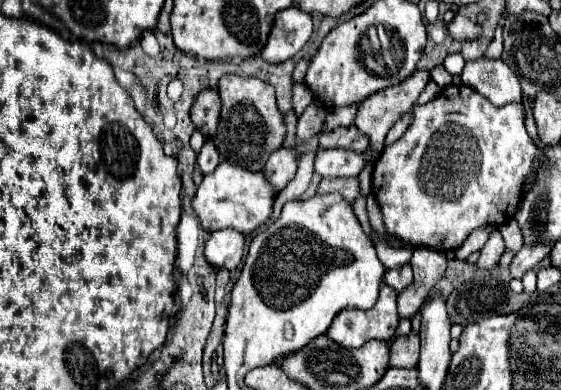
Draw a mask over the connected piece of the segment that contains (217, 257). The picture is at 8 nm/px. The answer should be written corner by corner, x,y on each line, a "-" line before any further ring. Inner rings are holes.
231,228
211,232
209,240
205,242
205,260
215,268
235,270
243,258
243,242
243,234

